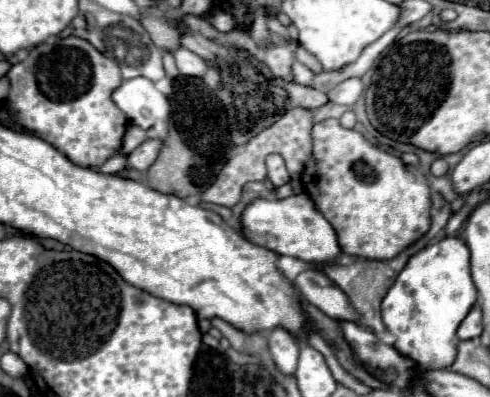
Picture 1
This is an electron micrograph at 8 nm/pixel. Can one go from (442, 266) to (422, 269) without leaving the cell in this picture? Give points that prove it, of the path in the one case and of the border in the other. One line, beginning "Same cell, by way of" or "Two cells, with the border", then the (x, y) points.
Same cell, by way of (432, 270)

